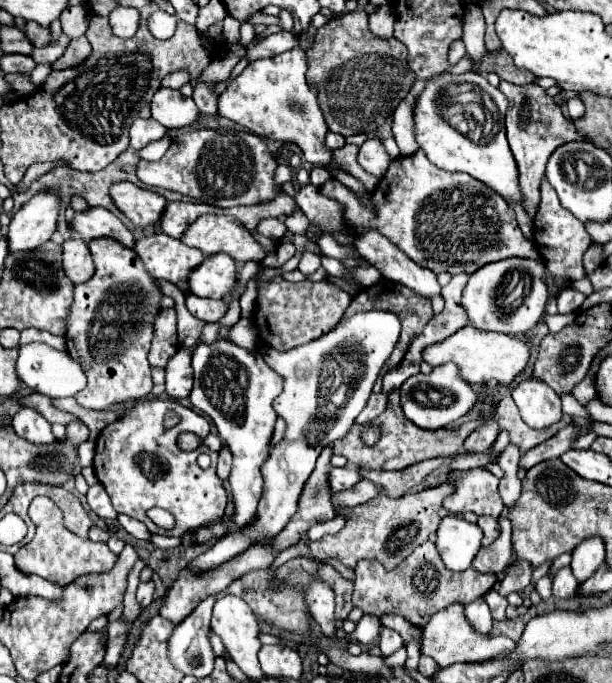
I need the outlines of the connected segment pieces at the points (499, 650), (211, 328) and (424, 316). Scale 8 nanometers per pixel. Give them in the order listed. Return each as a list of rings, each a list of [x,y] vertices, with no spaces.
[[[453,604],[447,606],[445,610],[437,612],[435,616],[431,616],[429,624],[423,628],[423,648],[421,654],[431,656],[439,666],[453,666],[455,662],[485,662],[485,660],[495,660],[495,658],[503,658],[507,654],[511,654],[511,650],[515,650],[515,642],[505,638],[505,636],[485,636],[485,634],[477,634],[465,620],[463,616],[463,606]]]
[[[205,324],[203,330],[201,330],[201,336],[199,336],[199,342],[197,344],[207,344],[207,342],[213,342],[219,334],[219,324]]]
[[[381,280],[381,282],[377,282],[375,286],[363,288],[363,290],[351,300],[351,306],[347,308],[345,316],[353,316],[355,312],[367,312],[367,310],[387,310],[387,312],[393,312],[393,314],[399,316],[401,326],[403,326],[401,338],[399,338],[393,354],[391,354],[389,360],[385,362],[385,366],[383,366],[383,370],[381,370],[381,374],[379,374],[379,378],[377,378],[377,382],[375,382],[375,390],[381,390],[381,378],[385,376],[387,370],[399,366],[399,360],[403,360],[403,356],[405,356],[409,344],[413,342],[413,338],[415,338],[417,334],[421,334],[421,330],[425,328],[425,324],[433,318],[433,310],[431,310],[429,298],[423,298],[423,296],[415,294],[411,288],[401,286],[401,284],[395,284],[395,282],[389,282],[389,280]]]

